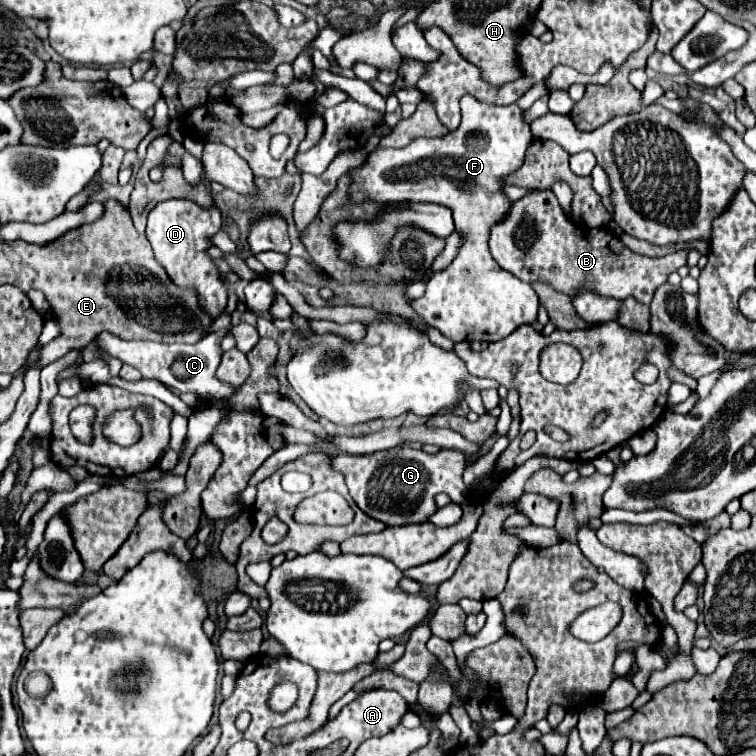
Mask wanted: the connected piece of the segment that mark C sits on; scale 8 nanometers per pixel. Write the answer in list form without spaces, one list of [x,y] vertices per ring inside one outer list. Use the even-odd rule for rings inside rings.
[[[221,329],[217,333],[205,335],[201,341],[197,341],[193,345],[189,345],[189,343],[165,345],[165,343],[155,343],[155,341],[125,341],[113,333],[99,333],[93,343],[97,345],[97,349],[101,353],[115,357],[115,359],[135,367],[137,371],[141,371],[143,379],[157,379],[163,385],[173,387],[181,393],[195,393],[195,395],[203,397],[205,401],[227,405],[237,389],[215,379],[215,369],[221,361],[221,353],[223,353],[219,347],[219,341],[225,335],[227,335],[227,329]]]

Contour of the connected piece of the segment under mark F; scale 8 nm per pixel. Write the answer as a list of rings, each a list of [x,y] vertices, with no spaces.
[[[473,95],[461,97],[461,125],[447,133],[445,137],[431,137],[431,139],[415,139],[411,145],[403,149],[375,149],[373,153],[367,155],[365,163],[355,169],[353,175],[353,187],[351,187],[351,199],[353,201],[363,201],[371,199],[377,203],[387,203],[387,201],[429,201],[429,203],[439,203],[445,205],[453,211],[455,217],[455,227],[457,231],[465,233],[465,243],[459,249],[459,255],[453,259],[453,263],[435,273],[431,281],[427,283],[425,295],[421,299],[411,301],[409,305],[413,311],[423,317],[431,327],[439,329],[445,337],[451,341],[499,341],[507,337],[513,329],[521,325],[531,325],[537,319],[539,311],[539,301],[531,285],[525,285],[523,281],[517,281],[511,273],[505,273],[501,269],[487,247],[487,237],[491,225],[501,221],[505,213],[509,211],[511,201],[499,191],[503,185],[501,177],[509,175],[511,171],[519,169],[523,163],[525,149],[531,141],[531,131],[529,125],[521,117],[521,109],[513,105],[485,105],[477,101]]]

